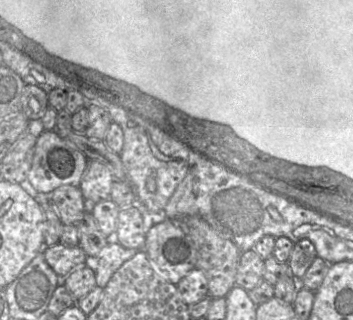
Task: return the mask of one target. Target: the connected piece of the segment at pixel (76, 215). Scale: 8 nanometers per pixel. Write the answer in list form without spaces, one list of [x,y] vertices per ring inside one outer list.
[[[63,186],[51,195],[63,225],[76,224],[87,213],[88,203],[79,186]]]

